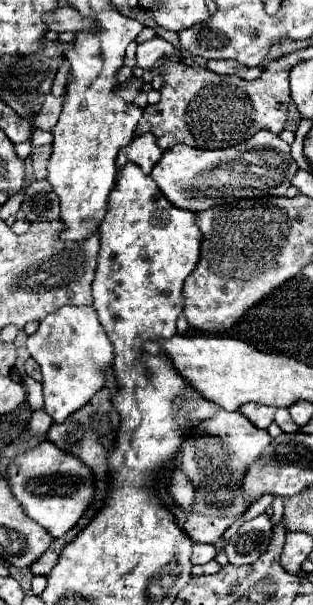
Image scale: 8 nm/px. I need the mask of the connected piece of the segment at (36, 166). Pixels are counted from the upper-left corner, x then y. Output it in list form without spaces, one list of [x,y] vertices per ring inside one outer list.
[[[43,145],[33,149],[31,159],[33,159],[33,175],[35,179],[45,179],[47,177],[47,161],[51,155],[51,145]]]

